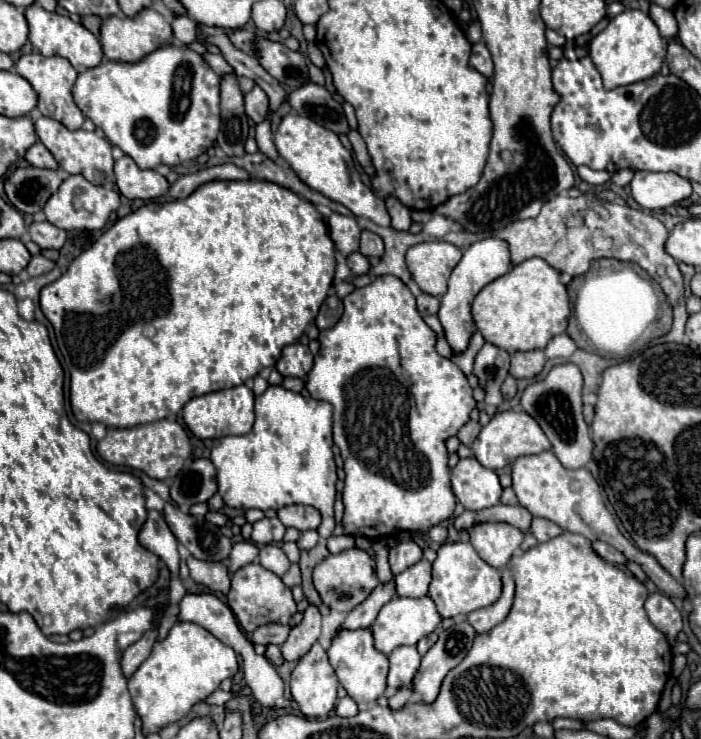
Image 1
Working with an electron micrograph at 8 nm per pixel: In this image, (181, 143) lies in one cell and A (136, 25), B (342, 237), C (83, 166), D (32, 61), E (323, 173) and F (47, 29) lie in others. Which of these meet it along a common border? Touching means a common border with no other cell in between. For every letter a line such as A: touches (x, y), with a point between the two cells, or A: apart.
A: touches (142, 57)
B: apart
C: touches (104, 136)
D: touches (73, 98)
E: apart
F: touches (93, 66)

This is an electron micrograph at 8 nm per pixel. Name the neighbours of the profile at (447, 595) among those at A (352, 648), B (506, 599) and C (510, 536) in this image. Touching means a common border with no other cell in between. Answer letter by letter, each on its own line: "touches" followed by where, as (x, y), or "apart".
A: apart
B: touches (494, 601)
C: touches (481, 557)

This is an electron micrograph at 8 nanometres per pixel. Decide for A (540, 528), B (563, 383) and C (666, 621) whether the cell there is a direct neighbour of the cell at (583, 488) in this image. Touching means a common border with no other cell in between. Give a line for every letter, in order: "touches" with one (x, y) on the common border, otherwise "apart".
A: touches (551, 521)
B: touches (563, 465)
C: touches (666, 594)

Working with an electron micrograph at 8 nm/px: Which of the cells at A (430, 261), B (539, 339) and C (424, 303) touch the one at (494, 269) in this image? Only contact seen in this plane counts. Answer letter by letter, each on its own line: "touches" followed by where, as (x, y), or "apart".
A: touches (451, 273)
B: touches (479, 291)
C: touches (439, 306)

